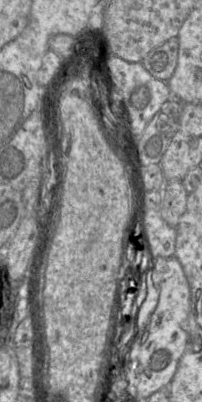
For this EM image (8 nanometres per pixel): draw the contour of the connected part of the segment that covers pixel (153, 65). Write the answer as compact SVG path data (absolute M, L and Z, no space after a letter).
M178 37L170 38L162 45L152 49L141 63L154 78L167 82L177 66L178 50Z

